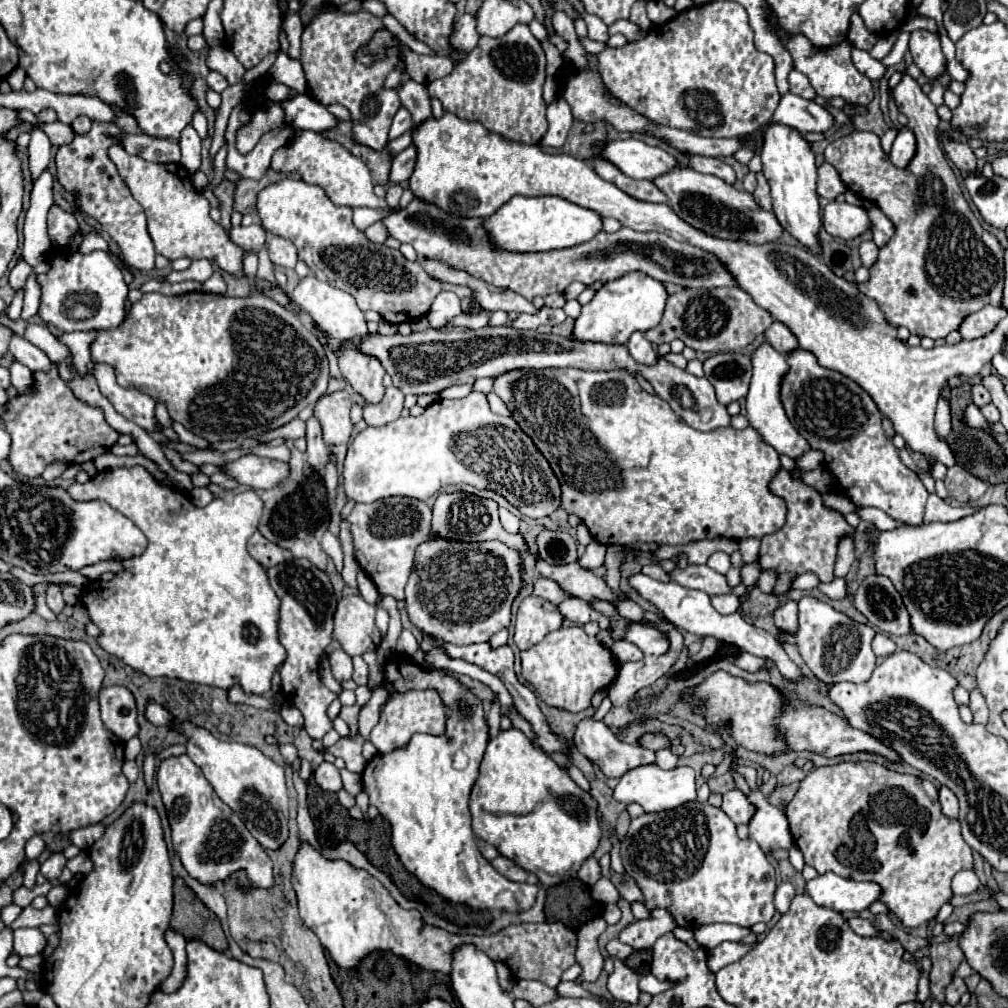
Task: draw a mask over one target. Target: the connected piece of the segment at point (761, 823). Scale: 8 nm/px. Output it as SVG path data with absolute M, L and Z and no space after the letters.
M731 754L731 770L739 772L747 784L753 788L749 794L749 800L755 804L757 812L749 822L749 838L755 840L765 854L771 854L773 850L789 850L793 846L793 836L789 830L787 816L777 808L771 806L765 796L757 790L755 784L755 770L741 766L735 762L735 754Z

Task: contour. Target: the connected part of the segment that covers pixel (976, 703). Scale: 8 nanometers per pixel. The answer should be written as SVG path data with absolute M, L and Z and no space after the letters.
M973 690L971 692L971 712L975 716L975 722L979 722L979 724L985 724L987 722L989 708L987 708L987 702L983 700L983 694L979 690Z

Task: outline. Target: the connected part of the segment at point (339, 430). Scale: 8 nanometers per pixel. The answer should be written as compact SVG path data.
M345 390L333 392L317 400L313 414L321 422L323 440L327 446L349 442L349 436L353 430L349 412L351 412L351 400Z

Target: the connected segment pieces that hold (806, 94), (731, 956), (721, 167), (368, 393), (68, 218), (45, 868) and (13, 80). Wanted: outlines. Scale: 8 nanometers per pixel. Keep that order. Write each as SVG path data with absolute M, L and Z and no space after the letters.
M793 70L789 74L789 90L801 98L811 98L811 100L815 98L815 90L811 88L809 78L799 70Z
M723 942L723 944L719 944L717 948L713 948L709 952L709 962L707 962L709 970L717 972L723 966L741 960L751 948L755 948L755 944L757 942L753 942L753 944L743 944L743 942L739 942L739 944L735 944L735 942Z
M683 152L683 156L689 160L689 166L701 174L710 174L733 184L736 181L736 173L724 161L719 158L709 157L709 156L691 156L689 152Z
M331 340L333 352L337 352L339 368L345 376L345 380L353 386L355 392L359 392L367 404L379 404L383 400L383 376L385 370L381 362L373 356L365 356L347 342Z
M59 204L51 206L49 216L47 216L47 224L49 224L49 238L55 246L67 246L69 240L79 230L75 214L63 210Z
M53 854L47 862L43 862L41 864L41 874L47 878L47 880L55 880L55 878L59 878L59 874L61 874L61 870L65 868L65 856L63 854Z
M15 68L9 76L7 76L7 82L11 84L11 88L15 90L15 92L19 92L21 88L23 88L23 80L25 80L25 72L23 72L23 68Z

